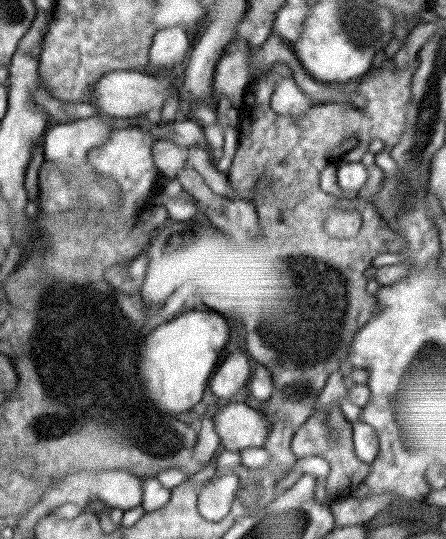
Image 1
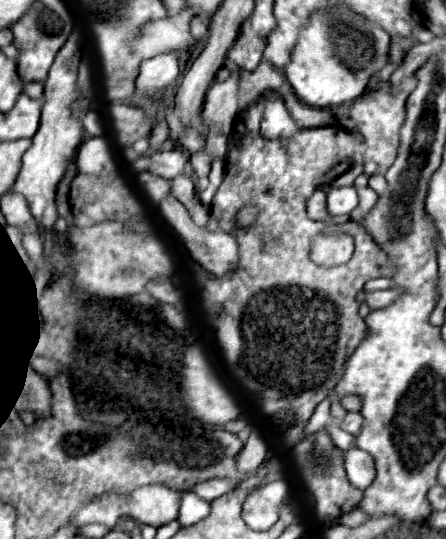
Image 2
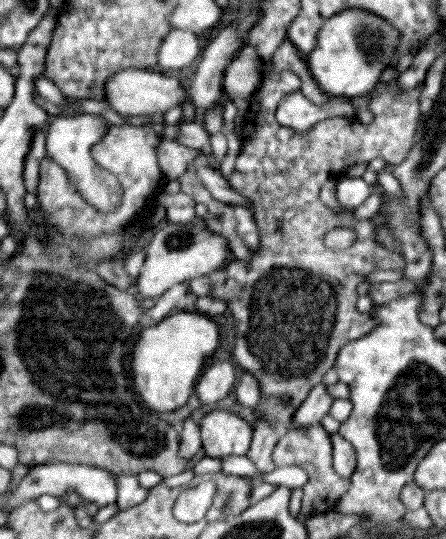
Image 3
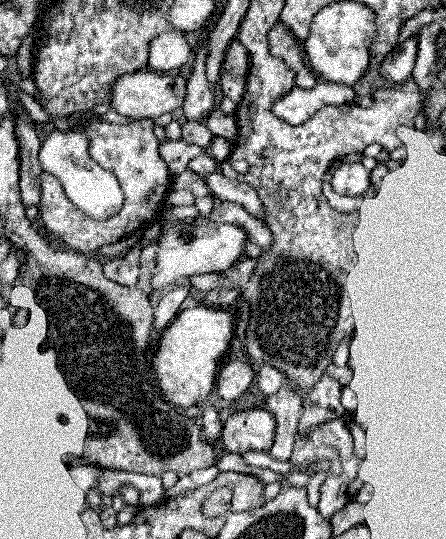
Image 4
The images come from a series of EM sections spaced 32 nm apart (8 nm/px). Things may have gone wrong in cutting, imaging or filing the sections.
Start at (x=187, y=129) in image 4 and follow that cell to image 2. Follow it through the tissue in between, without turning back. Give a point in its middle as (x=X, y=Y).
(x=165, y=164)

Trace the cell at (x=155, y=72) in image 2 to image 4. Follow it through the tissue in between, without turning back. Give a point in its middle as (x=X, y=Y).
(x=169, y=51)

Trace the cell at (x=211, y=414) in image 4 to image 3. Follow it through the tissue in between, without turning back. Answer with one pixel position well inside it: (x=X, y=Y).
(x=189, y=444)

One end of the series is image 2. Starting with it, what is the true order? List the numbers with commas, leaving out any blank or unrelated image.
2, 1, 3, 4

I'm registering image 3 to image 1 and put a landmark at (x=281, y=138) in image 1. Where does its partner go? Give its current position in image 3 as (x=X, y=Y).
(x=284, y=148)

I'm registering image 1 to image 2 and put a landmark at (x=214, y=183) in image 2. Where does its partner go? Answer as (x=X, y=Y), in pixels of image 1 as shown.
(x=229, y=153)

